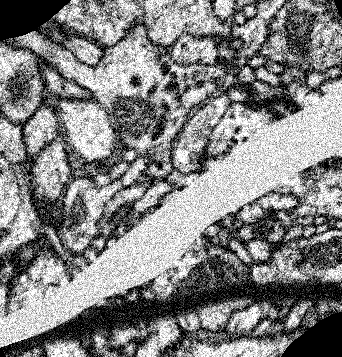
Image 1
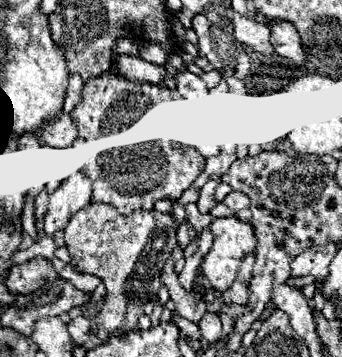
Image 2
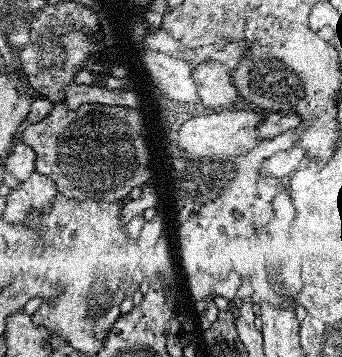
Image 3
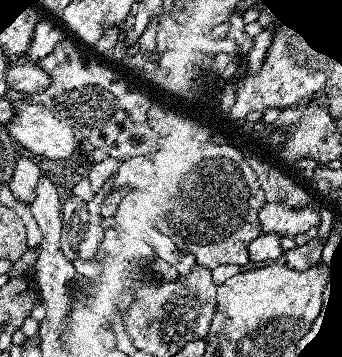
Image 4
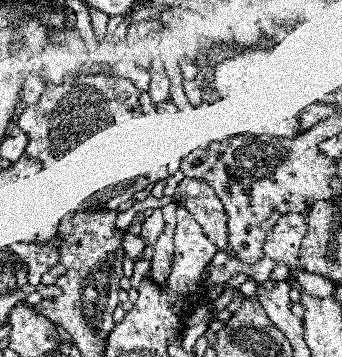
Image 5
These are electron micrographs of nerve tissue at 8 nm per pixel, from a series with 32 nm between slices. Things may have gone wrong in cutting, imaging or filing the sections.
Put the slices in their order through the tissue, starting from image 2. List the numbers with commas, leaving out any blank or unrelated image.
2, 4, 3, 5, 1

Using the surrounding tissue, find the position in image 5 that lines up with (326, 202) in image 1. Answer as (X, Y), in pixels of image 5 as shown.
(148, 308)

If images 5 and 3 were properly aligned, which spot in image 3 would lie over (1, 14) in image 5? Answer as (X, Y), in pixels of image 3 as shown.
(38, 30)

